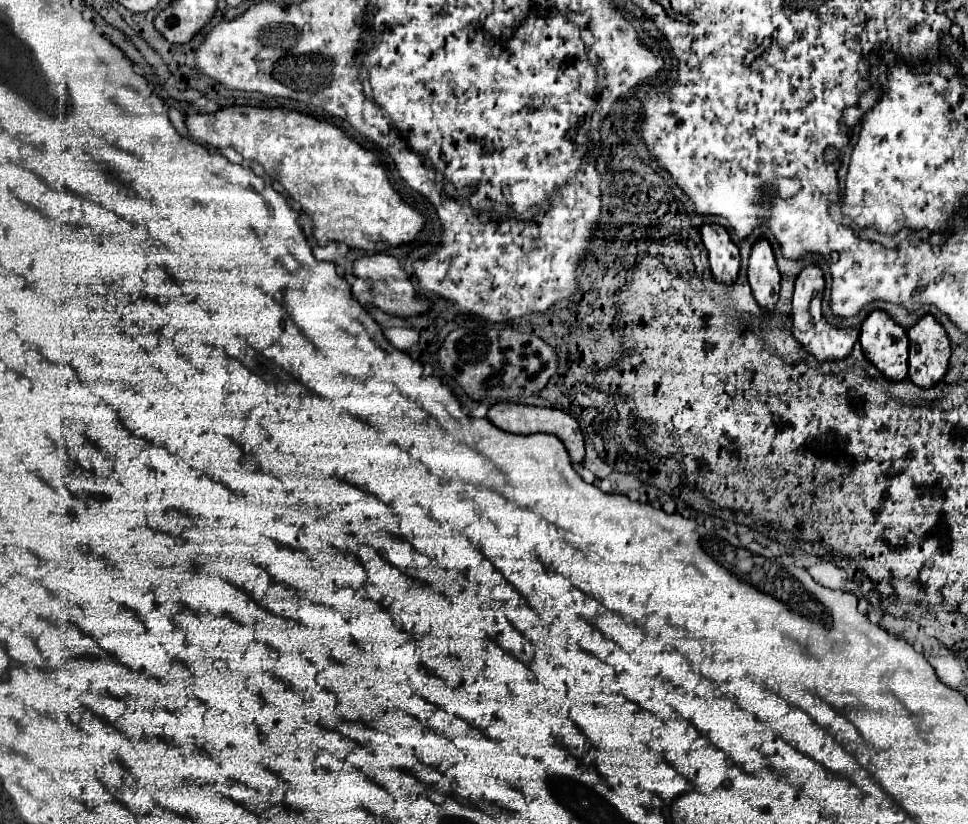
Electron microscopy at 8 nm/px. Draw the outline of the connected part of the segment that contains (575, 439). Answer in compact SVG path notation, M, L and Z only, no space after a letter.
M497 403L497 405L493 405L493 407L489 409L487 419L489 419L495 427L499 427L499 429L503 429L503 431L507 431L507 433L521 433L521 435L529 435L529 433L553 433L553 435L557 435L557 437L563 441L563 445L565 445L565 449L567 449L567 453L569 453L569 457L571 457L573 463L581 463L583 457L585 457L585 445L583 445L581 427L579 427L579 423L577 423L569 413L565 413L565 411L549 409L549 407Z

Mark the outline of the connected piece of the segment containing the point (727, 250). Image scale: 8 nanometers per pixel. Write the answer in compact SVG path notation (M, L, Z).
M703 225L701 239L709 253L711 273L717 283L733 283L739 275L739 247L721 225Z

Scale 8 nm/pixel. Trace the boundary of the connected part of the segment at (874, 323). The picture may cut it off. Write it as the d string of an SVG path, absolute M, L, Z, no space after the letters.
M873 311L861 327L861 345L865 357L883 373L887 381L907 379L907 331L889 319L883 311Z

